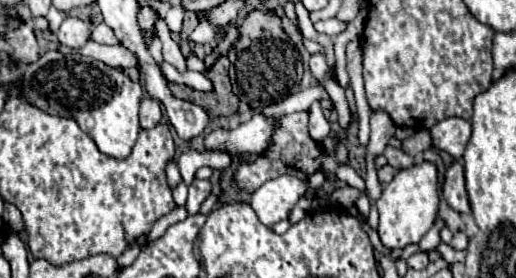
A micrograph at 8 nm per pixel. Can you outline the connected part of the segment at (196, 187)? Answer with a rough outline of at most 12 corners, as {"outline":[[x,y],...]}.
{"outline":[[195,179],[189,185],[185,209],[199,213],[211,193],[209,181]]}

